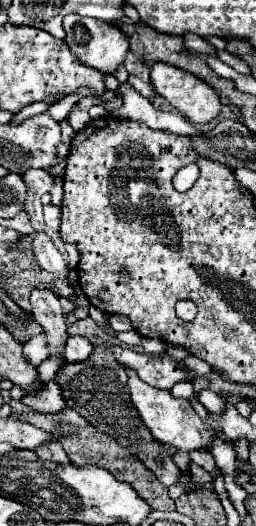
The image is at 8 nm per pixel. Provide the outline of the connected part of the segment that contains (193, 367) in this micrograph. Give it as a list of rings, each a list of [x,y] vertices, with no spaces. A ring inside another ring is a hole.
[[[188,356],[184,360],[184,365],[189,371],[192,371],[196,376],[204,376],[208,372],[217,372],[217,369],[213,369],[209,364],[207,364],[205,361],[195,357],[195,356]]]

